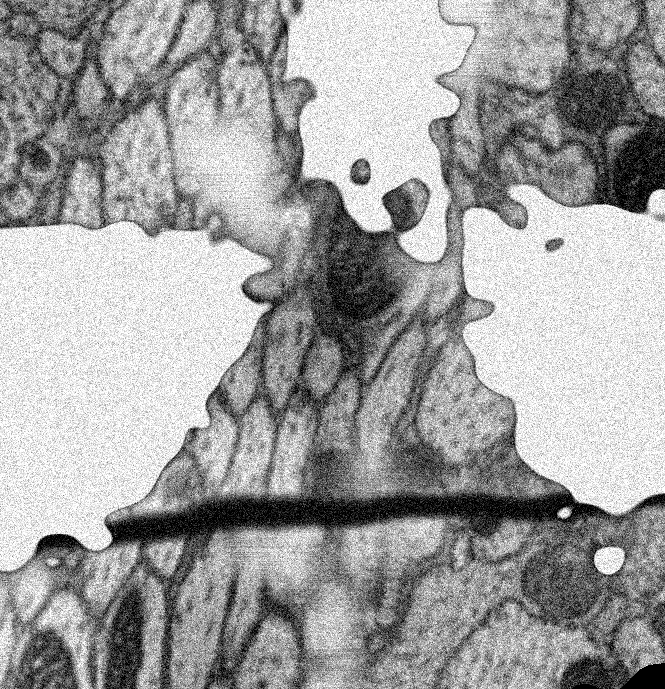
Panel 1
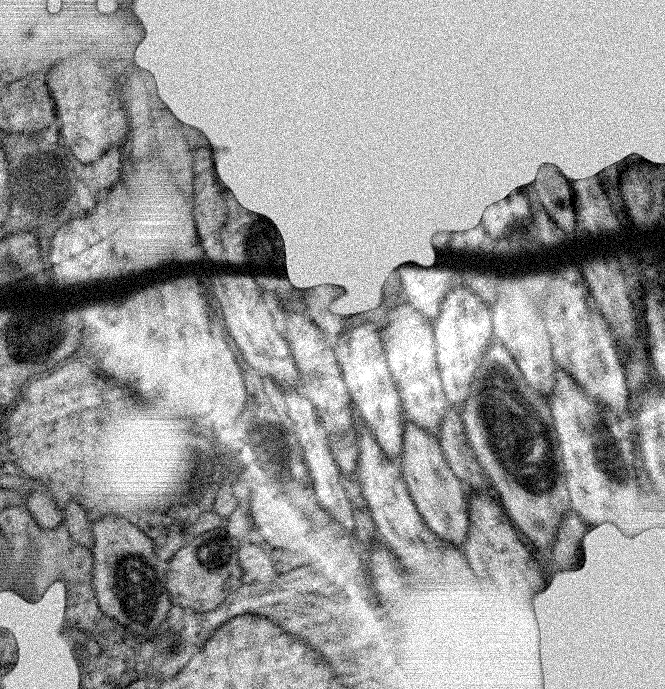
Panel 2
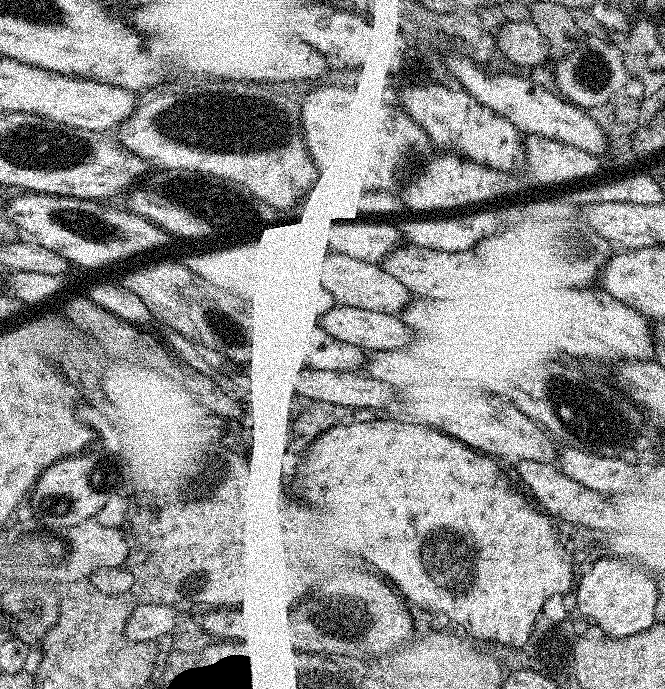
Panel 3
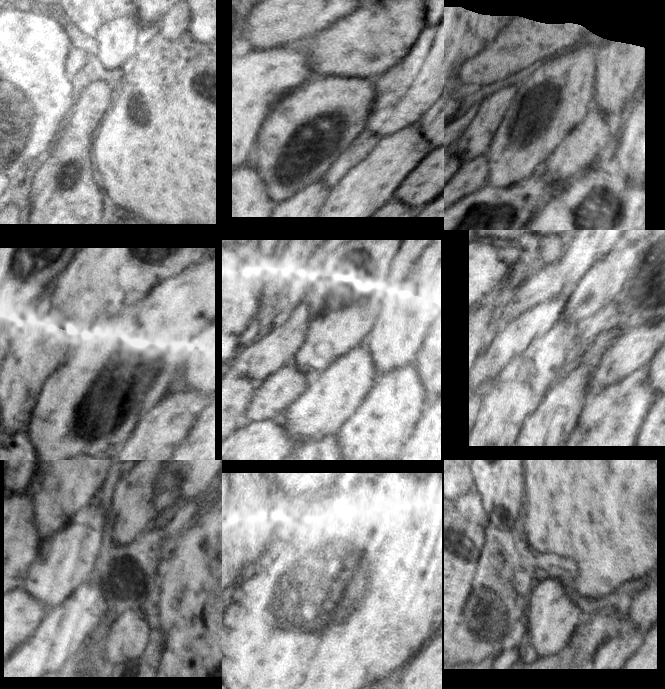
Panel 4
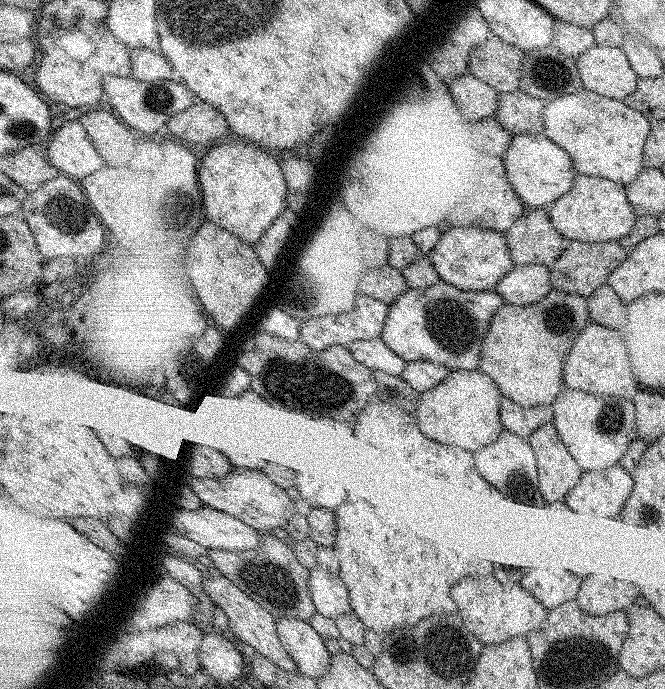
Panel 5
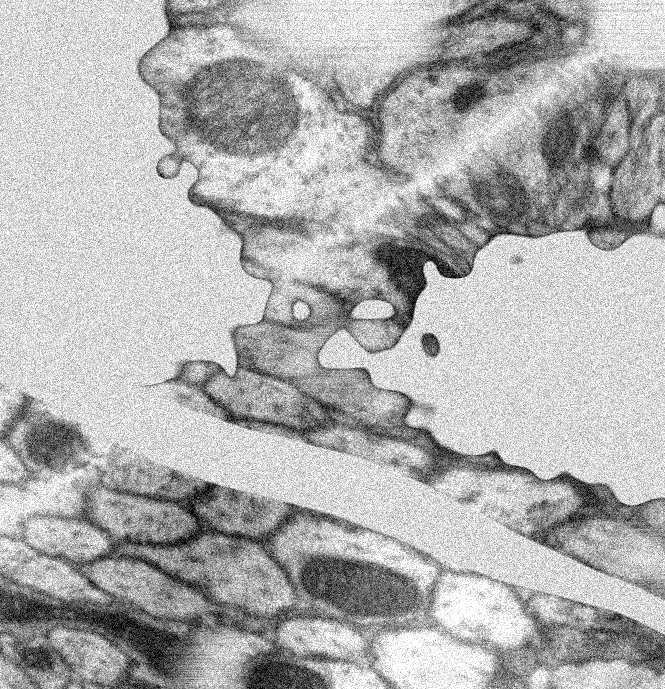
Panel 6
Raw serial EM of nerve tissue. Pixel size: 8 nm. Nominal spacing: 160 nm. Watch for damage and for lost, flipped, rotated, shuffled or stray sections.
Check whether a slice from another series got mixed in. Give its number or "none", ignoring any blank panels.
5

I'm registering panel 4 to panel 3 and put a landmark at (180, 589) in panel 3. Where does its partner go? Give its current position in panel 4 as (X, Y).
(124, 93)

